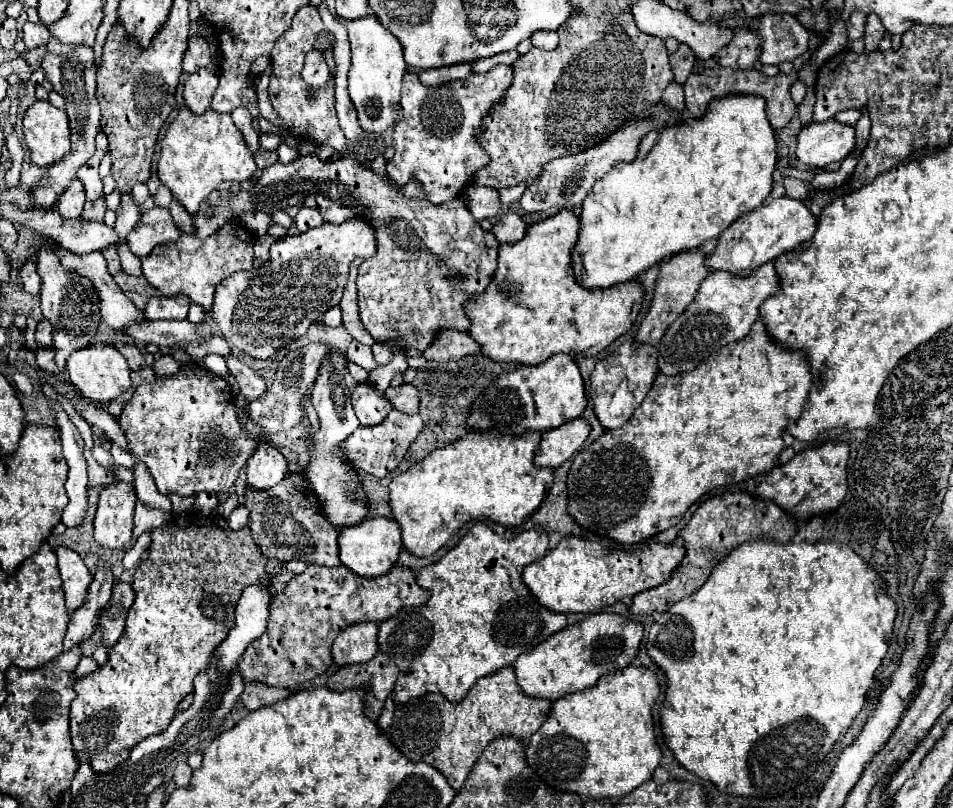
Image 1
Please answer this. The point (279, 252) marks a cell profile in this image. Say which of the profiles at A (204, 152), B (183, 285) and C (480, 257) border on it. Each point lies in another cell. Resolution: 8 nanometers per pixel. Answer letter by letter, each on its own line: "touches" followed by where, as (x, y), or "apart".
A: apart
B: touches (221, 282)
C: touches (367, 223)

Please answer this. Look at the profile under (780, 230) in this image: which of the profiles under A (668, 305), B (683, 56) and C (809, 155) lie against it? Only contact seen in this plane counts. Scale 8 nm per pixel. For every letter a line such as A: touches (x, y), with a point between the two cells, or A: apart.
A: touches (704, 264)
B: apart
C: apart

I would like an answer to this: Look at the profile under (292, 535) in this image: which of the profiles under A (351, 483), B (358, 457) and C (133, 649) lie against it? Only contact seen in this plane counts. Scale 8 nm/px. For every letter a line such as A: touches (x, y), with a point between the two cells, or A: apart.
A: touches (320, 502)
B: apart
C: touches (255, 542)

